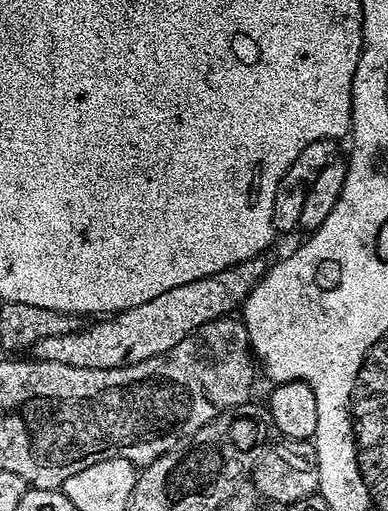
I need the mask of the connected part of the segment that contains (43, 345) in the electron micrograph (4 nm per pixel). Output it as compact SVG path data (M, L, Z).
M263 258L248 259L233 267L227 267L216 275L206 279L180 285L162 293L146 305L138 305L129 311L117 311L111 317L101 318L93 327L81 326L79 331L62 333L62 337L46 337L38 341L34 348L35 358L42 363L66 365L80 373L90 371L109 371L115 367L129 367L147 359L158 357L178 341L190 337L202 325L215 319L231 316L232 311L241 306L247 299L252 287L264 275L266 263Z

